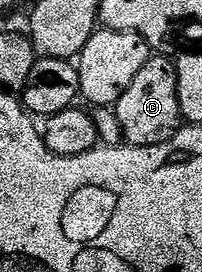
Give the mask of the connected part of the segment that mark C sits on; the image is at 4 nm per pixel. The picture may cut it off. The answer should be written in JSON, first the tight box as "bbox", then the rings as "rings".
{"bbox":[114,56,184,146],"rings":[[[152,56],[147,59],[145,68],[133,76],[133,84],[116,100],[114,112],[121,124],[123,142],[129,146],[152,146],[169,140],[177,133],[184,121],[181,100],[177,92],[177,68],[169,57]]]}

